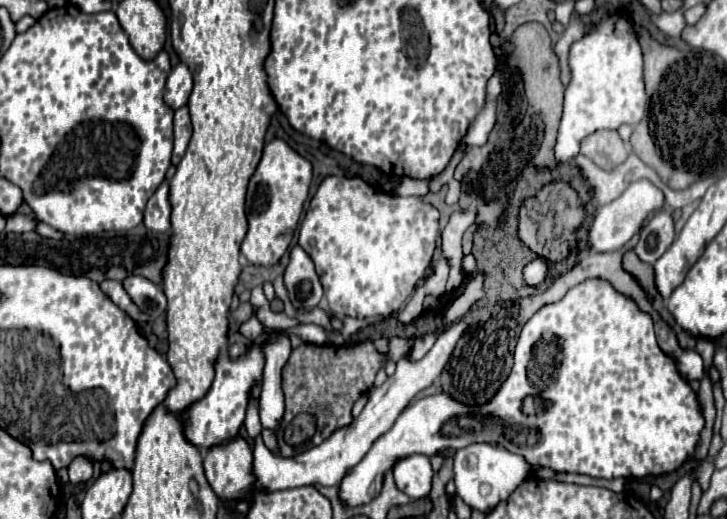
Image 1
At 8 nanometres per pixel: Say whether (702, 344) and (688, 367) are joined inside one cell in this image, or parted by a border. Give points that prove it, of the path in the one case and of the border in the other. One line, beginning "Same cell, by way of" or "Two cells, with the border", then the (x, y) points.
Two cells, with the border (696, 350), (697, 353), (699, 353), (699, 355), (701, 355), (701, 357), (703, 358), (704, 364), (708, 367)

